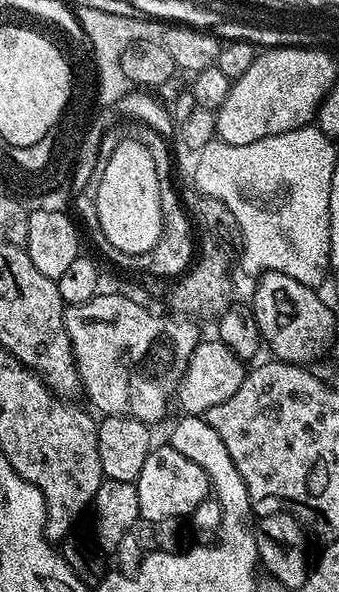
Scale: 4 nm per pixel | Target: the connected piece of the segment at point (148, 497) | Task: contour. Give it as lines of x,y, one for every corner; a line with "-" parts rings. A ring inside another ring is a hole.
171,446
153,447
152,452
146,458
142,465
142,474
134,481
138,490
138,510
140,511
140,520
152,520
159,522
166,518
191,517
194,506
198,502
209,499
210,485
208,475
198,462
190,462
190,458
178,454

